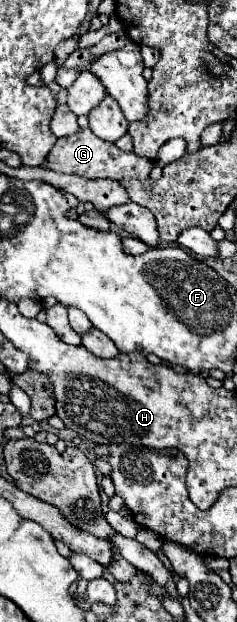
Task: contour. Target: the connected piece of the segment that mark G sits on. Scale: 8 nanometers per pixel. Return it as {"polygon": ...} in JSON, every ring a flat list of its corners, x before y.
{"polygon":[[78,129,76,133,68,137,60,137,54,149,50,151,48,159,44,161,46,169,58,171,58,173,72,173,72,175,86,177,86,179,116,179,116,181,124,177,148,179,152,165,154,163,150,159,144,159,136,153,124,153,114,143,98,139,90,129]]}

